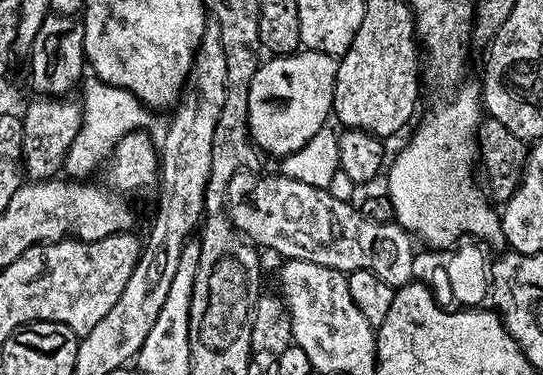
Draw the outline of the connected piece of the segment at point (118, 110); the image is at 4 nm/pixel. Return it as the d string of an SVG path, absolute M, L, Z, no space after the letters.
M88 77L83 80L82 92L82 125L78 131L78 137L74 137L74 145L64 158L62 168L63 174L68 177L92 177L96 170L103 168L111 160L112 151L120 141L135 131L153 130L156 119L151 110L141 103L134 93L130 93L121 87L110 85L106 81L95 77Z

